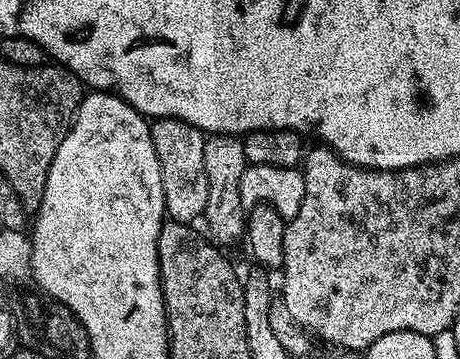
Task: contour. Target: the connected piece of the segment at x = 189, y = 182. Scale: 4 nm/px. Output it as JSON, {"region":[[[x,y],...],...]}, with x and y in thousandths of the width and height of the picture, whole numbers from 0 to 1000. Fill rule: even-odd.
{"region":[[[341,329],[328,343],[328,357],[335,423],[343,423],[343,457],[352,468],[359,599],[372,616],[411,624],[424,621],[424,607],[441,610],[448,557],[457,546],[443,365],[385,329]]]}

